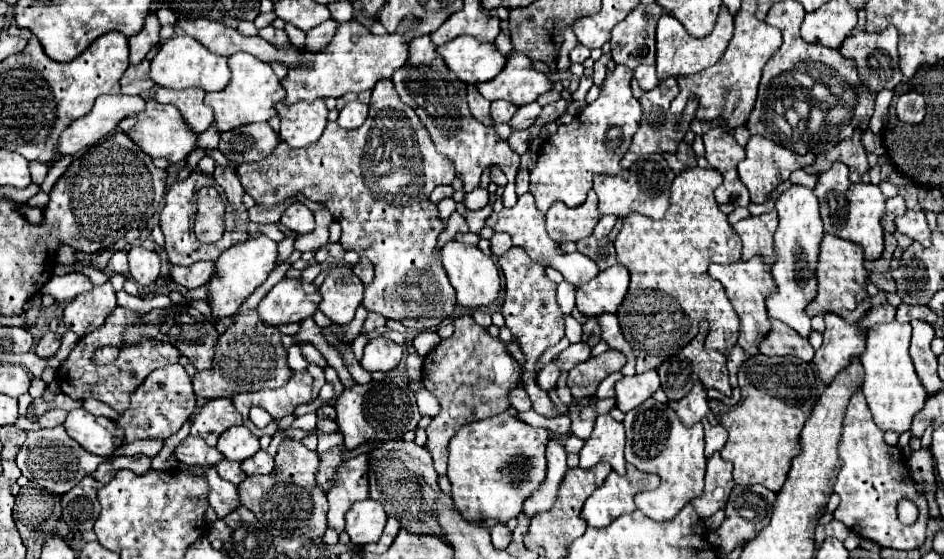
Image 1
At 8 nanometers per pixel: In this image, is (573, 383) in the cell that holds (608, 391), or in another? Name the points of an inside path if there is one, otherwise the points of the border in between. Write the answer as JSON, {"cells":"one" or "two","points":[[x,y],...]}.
{"cells":"two","points":[[592,398],[597,387],[604,378],[607,378],[607,375],[621,370]]}

